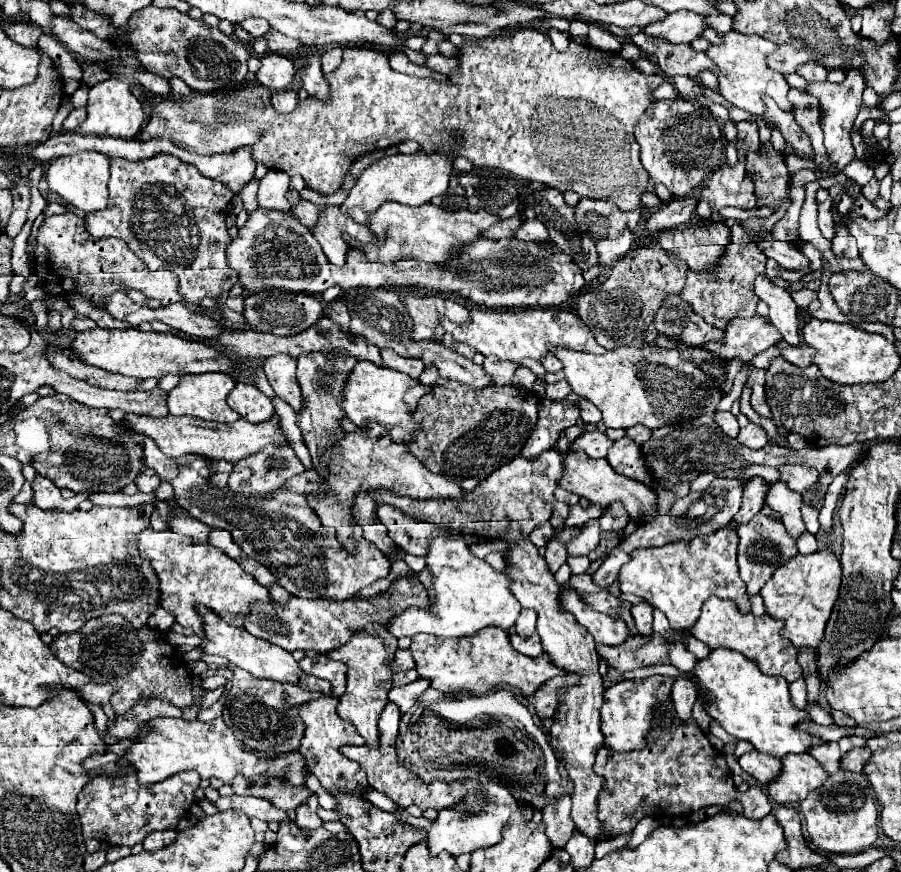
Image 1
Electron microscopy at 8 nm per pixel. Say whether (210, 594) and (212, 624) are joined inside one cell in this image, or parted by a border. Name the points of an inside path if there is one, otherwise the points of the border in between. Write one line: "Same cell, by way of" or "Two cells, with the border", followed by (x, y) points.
Two cells, with the border (204, 639), (203, 621), (196, 611), (197, 604), (204, 604), (209, 610), (221, 616), (227, 624), (238, 626), (239, 628), (243, 627)

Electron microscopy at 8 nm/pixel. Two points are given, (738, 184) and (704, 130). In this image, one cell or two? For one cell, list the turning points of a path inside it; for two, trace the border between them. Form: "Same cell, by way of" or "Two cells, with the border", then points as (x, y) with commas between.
Two cells, with the border (698, 192), (700, 185), (703, 185), (703, 182), (711, 176), (719, 167), (719, 164), (725, 161)

